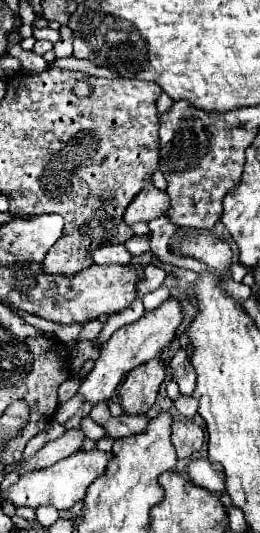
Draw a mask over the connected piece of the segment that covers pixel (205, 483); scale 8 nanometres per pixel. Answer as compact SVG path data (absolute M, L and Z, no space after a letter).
M195 460L187 466L187 474L193 480L193 484L209 492L225 492L225 474L219 464L211 464L207 460Z

